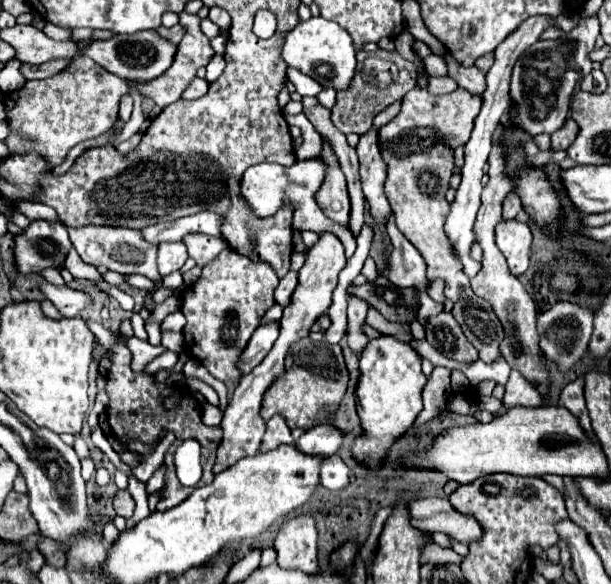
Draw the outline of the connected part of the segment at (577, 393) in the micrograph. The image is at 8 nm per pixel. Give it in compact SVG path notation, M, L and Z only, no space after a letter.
M579 376L577 380L573 380L571 384L567 384L563 388L561 402L563 402L565 408L569 408L579 418L579 424L583 424L583 428L591 432L591 422L589 422L589 414L587 414L587 408L585 408L583 388L585 388L585 380L583 380L583 376Z

